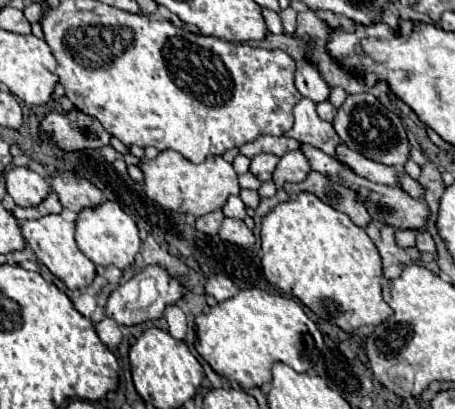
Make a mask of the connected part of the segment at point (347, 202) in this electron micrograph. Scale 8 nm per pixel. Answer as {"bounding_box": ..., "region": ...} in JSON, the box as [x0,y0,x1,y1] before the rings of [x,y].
{"bounding_box":[283,171,371,227],"region":[[[311,171],[311,175],[303,183],[287,183],[283,189],[289,195],[301,193],[301,191],[309,191],[317,195],[323,203],[349,215],[351,221],[359,227],[365,227],[371,221],[371,217],[367,215],[367,209],[355,199],[355,195],[351,195],[351,191],[347,191],[345,187],[339,187],[339,183],[331,183],[329,179],[323,179],[323,175],[315,171]]]}

